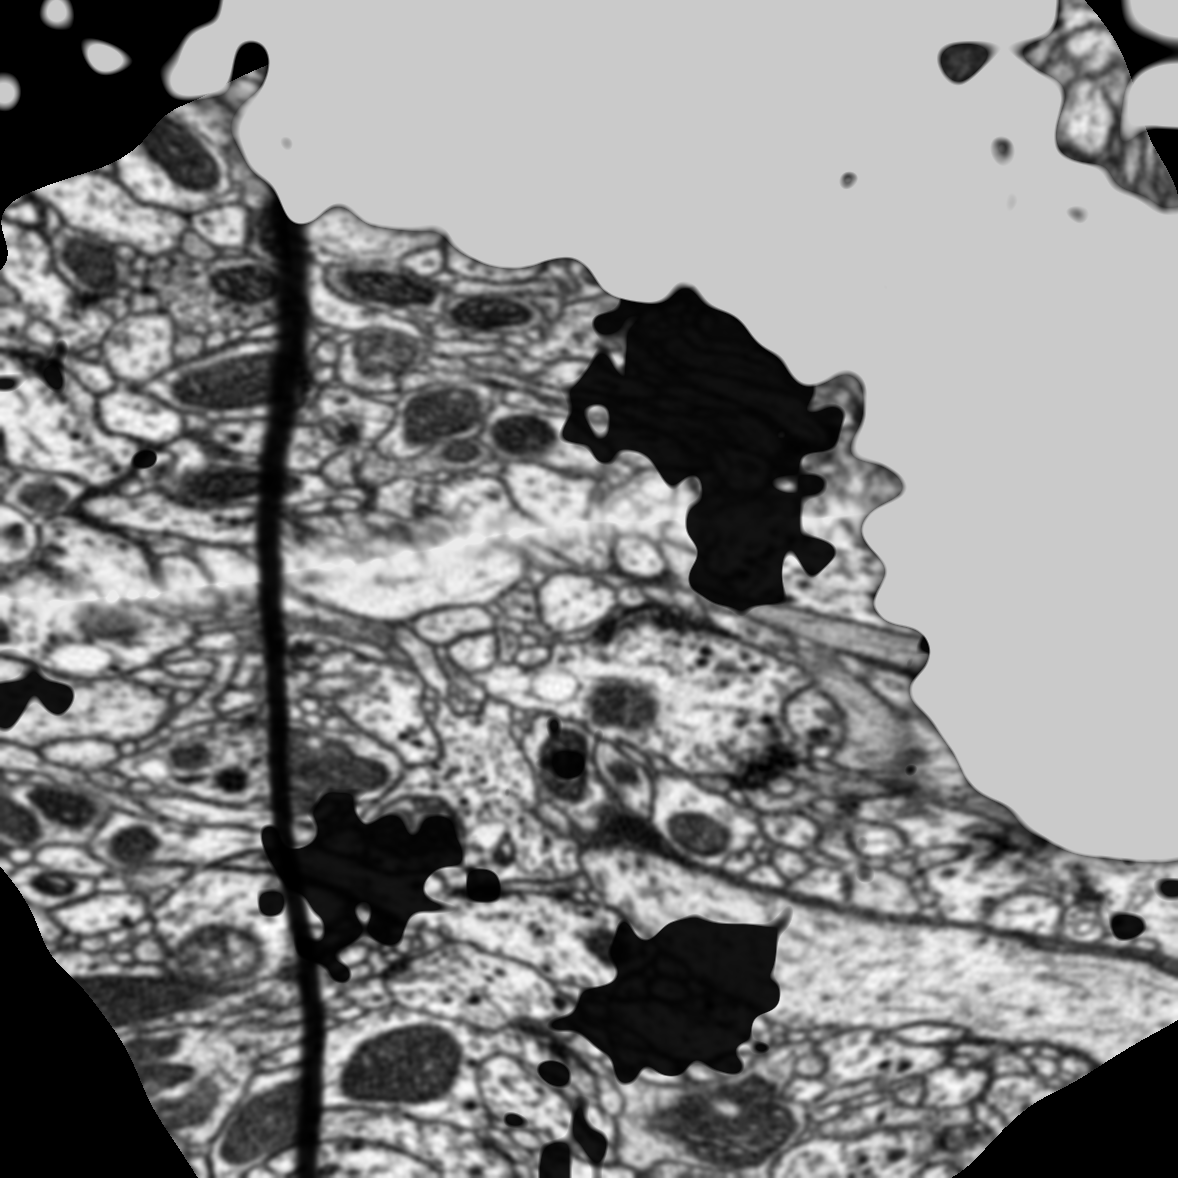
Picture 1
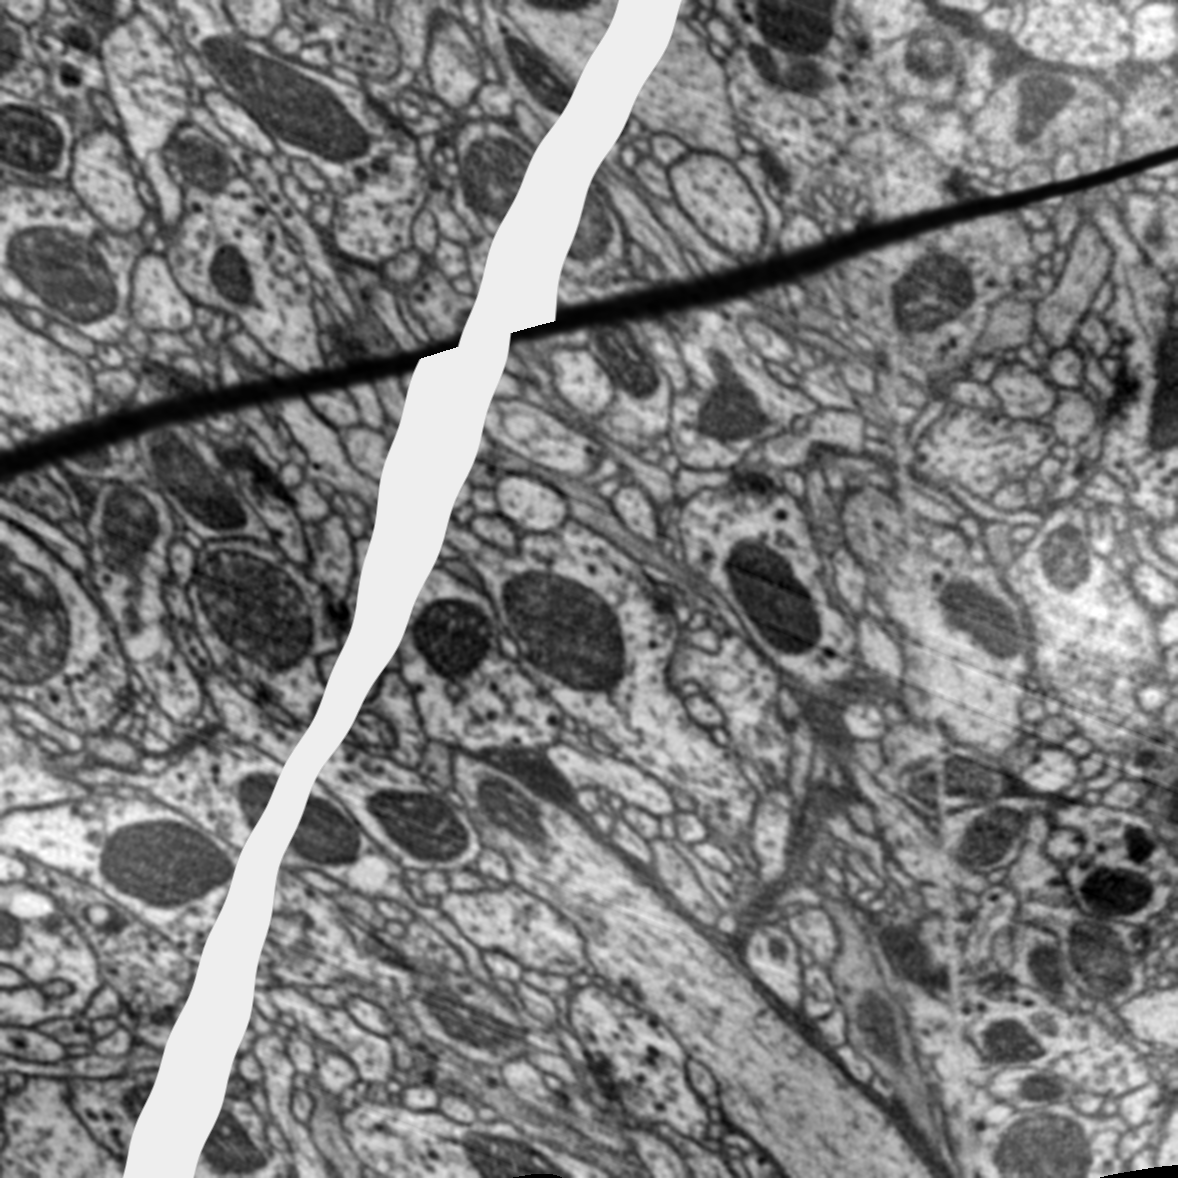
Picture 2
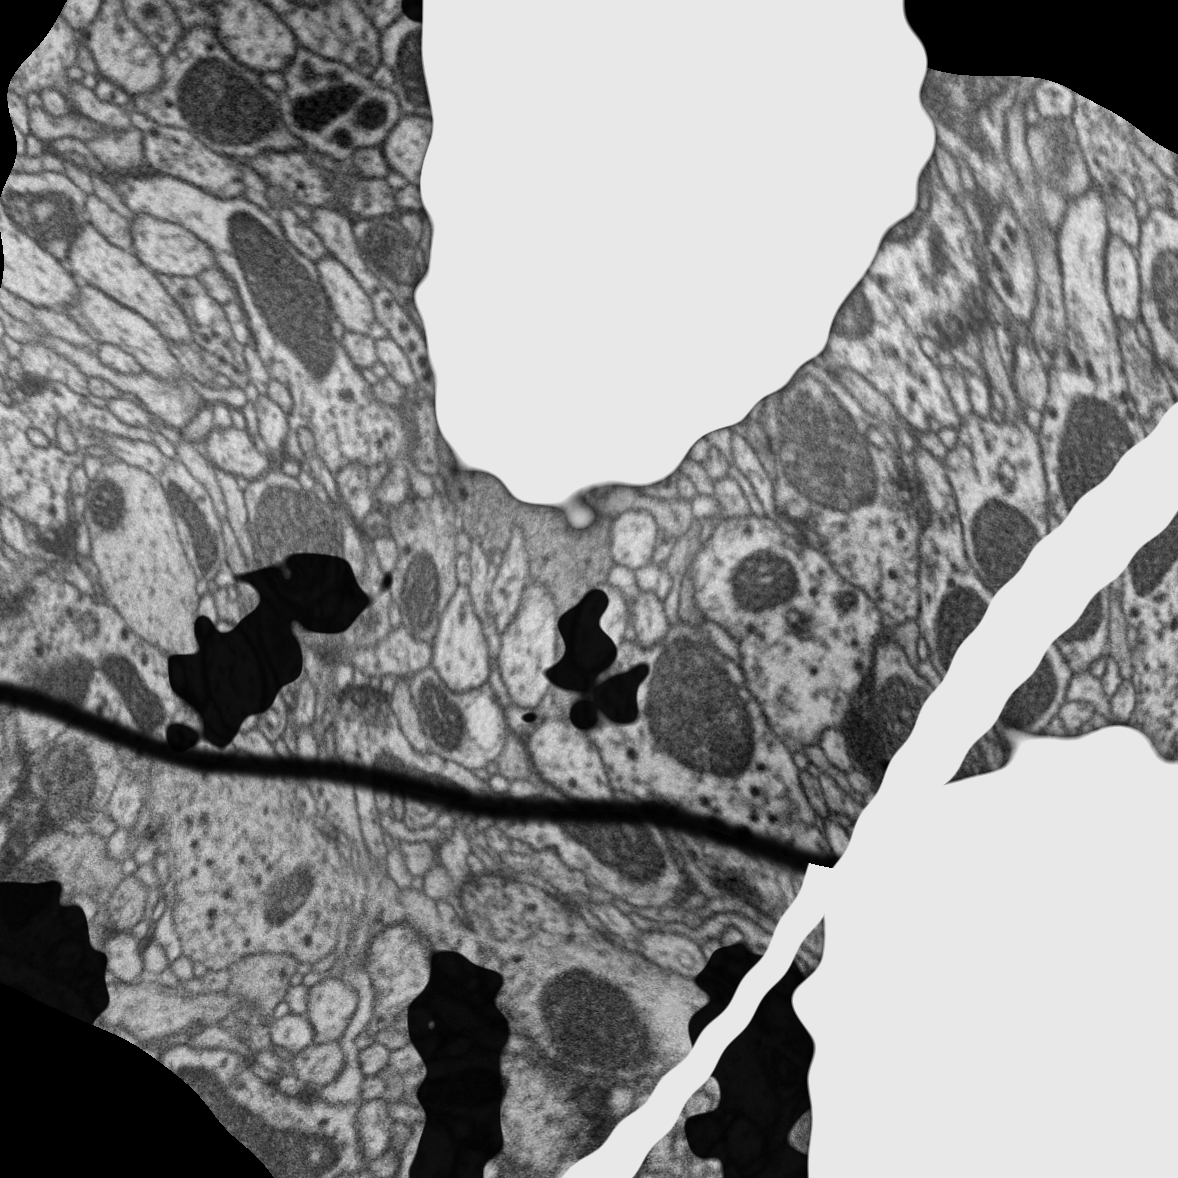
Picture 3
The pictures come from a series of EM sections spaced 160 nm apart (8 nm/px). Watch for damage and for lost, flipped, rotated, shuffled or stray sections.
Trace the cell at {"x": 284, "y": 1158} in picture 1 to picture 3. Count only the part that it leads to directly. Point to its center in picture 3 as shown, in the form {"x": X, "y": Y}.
{"x": 1123, "y": 280}

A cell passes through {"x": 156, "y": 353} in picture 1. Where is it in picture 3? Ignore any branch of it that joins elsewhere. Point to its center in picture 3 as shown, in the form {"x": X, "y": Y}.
{"x": 167, "y": 249}

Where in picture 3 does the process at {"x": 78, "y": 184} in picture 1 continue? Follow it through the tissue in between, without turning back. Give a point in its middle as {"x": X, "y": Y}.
{"x": 110, "y": 268}

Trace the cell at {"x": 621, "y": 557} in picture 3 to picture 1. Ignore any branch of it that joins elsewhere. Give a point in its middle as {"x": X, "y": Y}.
{"x": 480, "y": 652}

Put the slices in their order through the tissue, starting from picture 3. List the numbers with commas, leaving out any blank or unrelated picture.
3, 2, 1

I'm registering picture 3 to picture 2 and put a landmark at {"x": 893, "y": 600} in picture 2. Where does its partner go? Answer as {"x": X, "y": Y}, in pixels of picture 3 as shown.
{"x": 589, "y": 943}

